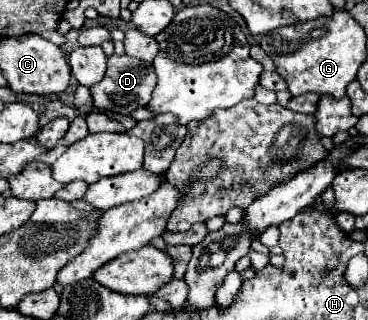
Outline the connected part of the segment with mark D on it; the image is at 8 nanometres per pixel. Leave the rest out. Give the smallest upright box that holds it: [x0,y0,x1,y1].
[91,55,157,115]

